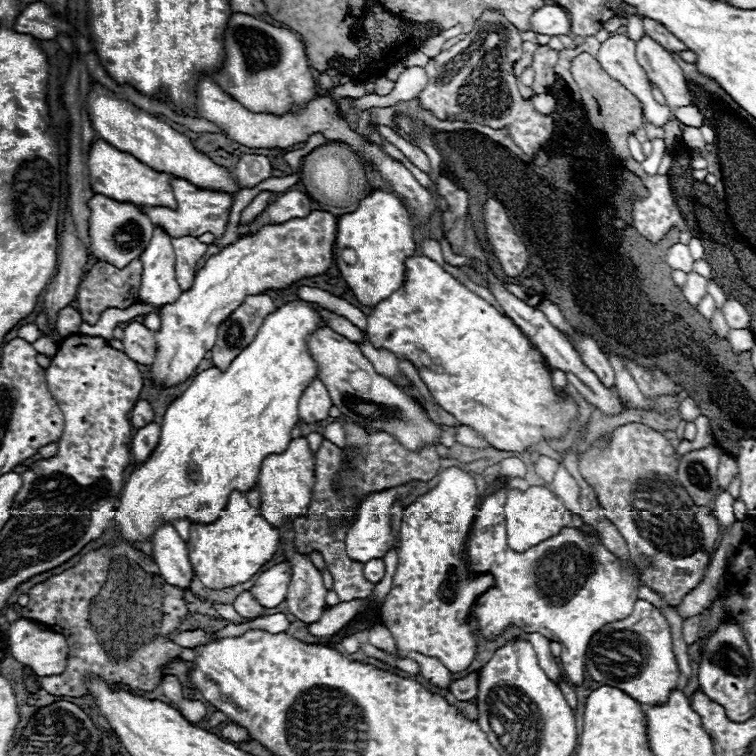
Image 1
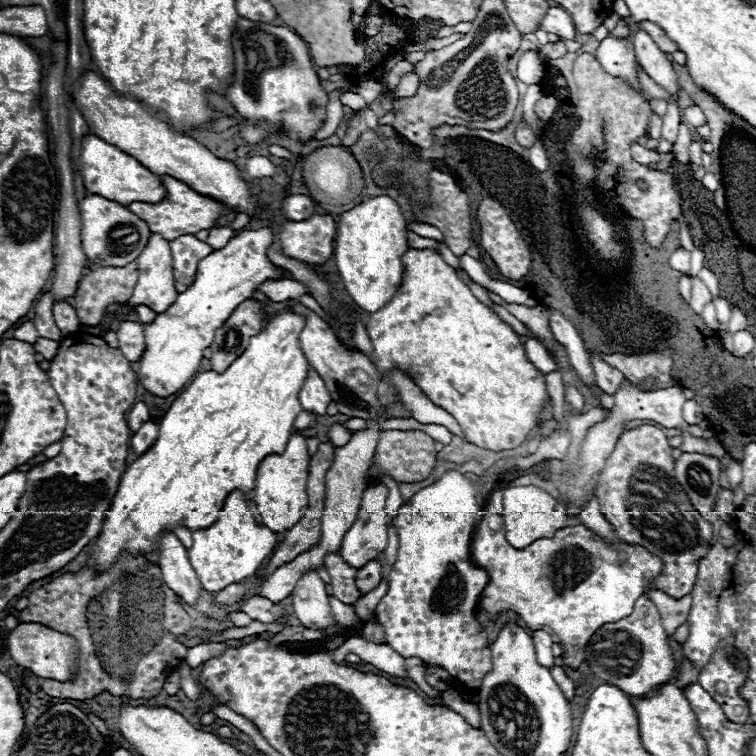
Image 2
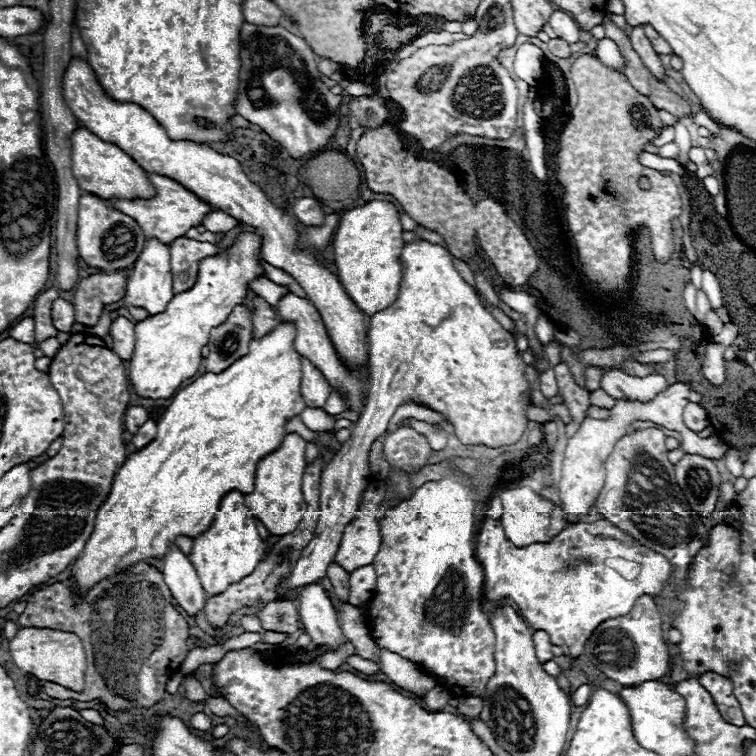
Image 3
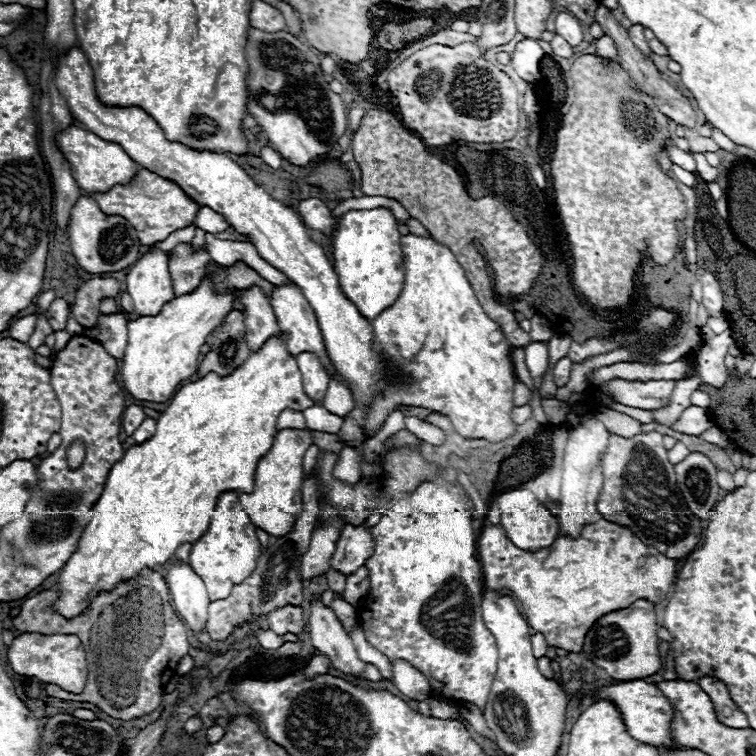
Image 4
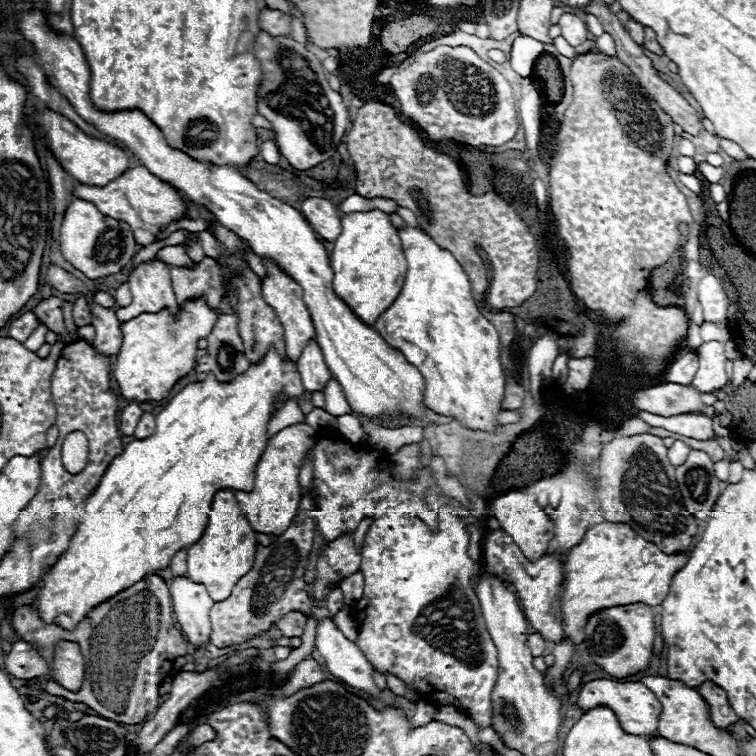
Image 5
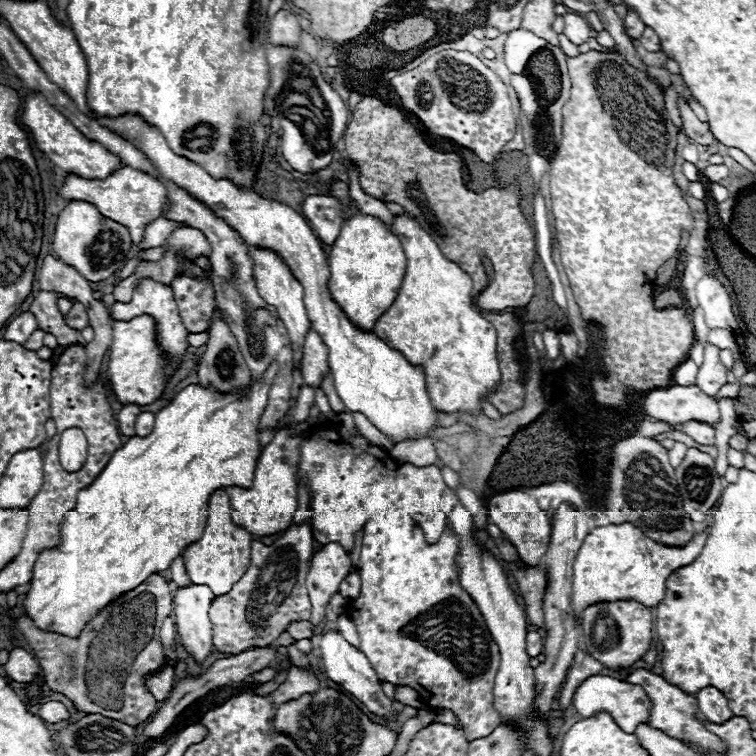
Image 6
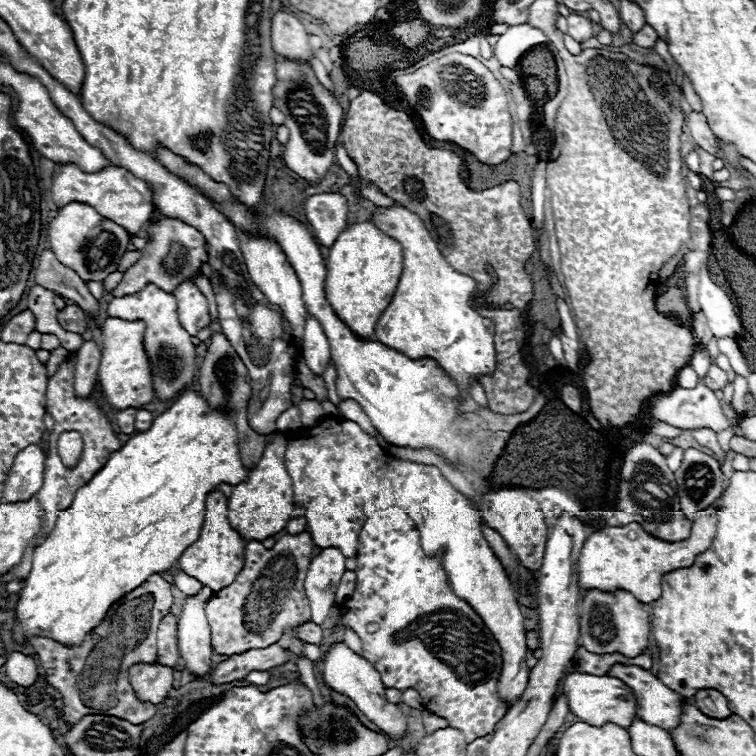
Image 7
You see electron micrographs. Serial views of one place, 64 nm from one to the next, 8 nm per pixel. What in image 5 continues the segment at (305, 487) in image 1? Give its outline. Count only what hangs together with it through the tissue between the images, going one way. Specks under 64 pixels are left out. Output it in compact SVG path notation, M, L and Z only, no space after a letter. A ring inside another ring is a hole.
M306 422L280 430L274 438L268 440L264 454L258 460L254 488L250 492L234 492L234 500L240 512L246 516L254 532L282 534L296 518L300 510L300 498L302 498L298 474L302 468L302 460L308 448L314 444L314 440L316 440L316 430Z

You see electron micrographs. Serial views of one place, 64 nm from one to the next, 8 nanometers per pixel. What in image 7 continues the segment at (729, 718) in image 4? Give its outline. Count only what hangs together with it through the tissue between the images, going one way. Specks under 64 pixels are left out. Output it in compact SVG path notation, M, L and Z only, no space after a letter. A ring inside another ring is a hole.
M712 688L698 690L698 694L694 696L694 704L710 718L728 718L730 716L728 700L718 690L712 690Z

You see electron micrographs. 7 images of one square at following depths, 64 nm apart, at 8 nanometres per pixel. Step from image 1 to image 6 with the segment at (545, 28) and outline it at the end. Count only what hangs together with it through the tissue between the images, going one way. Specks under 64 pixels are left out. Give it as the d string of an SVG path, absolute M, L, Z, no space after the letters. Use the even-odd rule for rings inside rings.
M564 14L564 24L566 24L564 34L578 46L584 44L592 36L590 24L580 14Z

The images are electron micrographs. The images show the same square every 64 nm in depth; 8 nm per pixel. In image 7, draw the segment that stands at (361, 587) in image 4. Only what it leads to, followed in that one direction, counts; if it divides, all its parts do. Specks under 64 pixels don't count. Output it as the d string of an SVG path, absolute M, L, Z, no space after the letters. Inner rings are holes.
M346 570L336 590L336 602L342 604L354 592L354 588L356 588L356 574L352 570Z

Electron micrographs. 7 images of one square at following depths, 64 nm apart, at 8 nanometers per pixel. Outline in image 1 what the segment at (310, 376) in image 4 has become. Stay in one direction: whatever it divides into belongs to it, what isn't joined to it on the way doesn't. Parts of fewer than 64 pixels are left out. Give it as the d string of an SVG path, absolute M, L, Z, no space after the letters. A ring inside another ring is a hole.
M316 376L308 384L308 388L304 390L304 394L300 396L300 406L298 406L300 420L304 424L312 424L312 422L324 420L324 418L328 418L330 406L332 406L330 394L328 394L326 386L322 384L322 380Z

